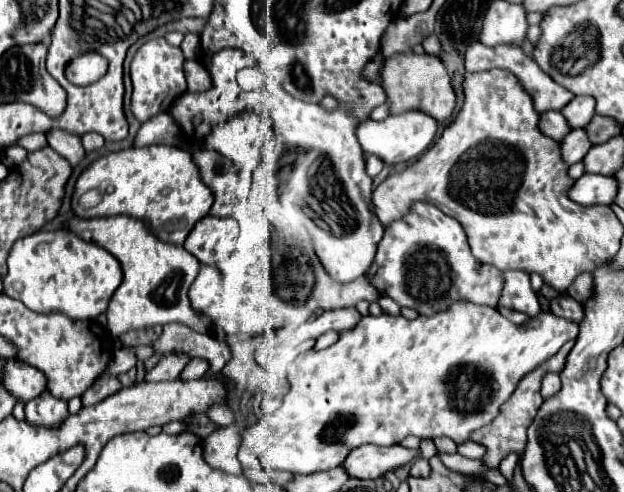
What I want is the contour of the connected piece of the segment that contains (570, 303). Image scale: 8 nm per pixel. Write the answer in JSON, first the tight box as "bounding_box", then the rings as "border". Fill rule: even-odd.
{"bounding_box":[550,294,584,322],"border":[[[558,294],[556,298],[550,300],[550,312],[562,318],[570,318],[574,322],[580,322],[584,316],[582,304],[578,304],[574,298],[570,298],[568,294]]]}

